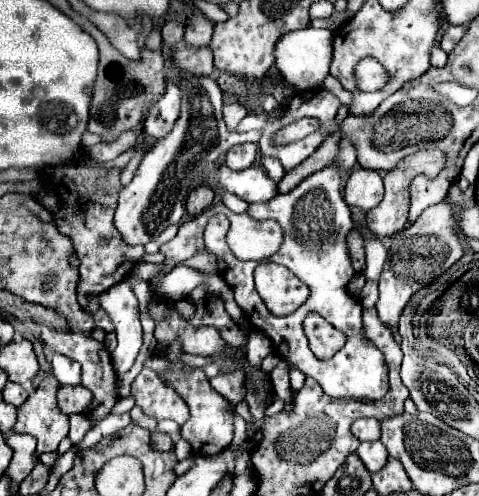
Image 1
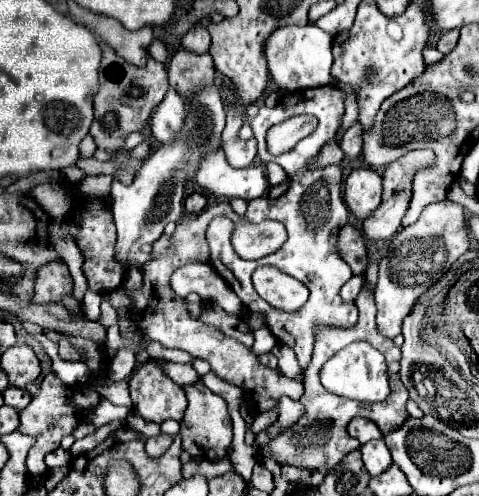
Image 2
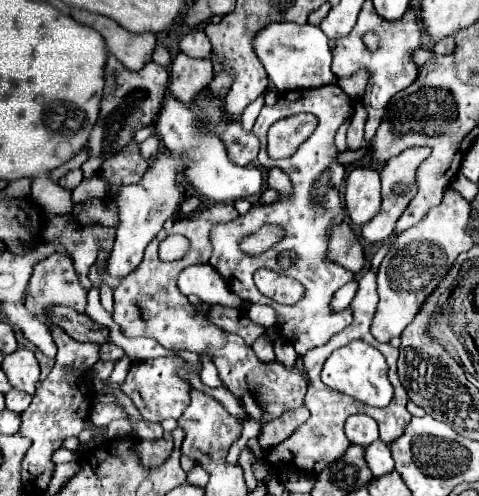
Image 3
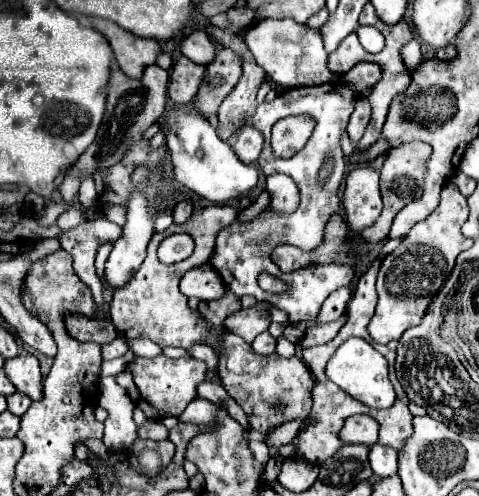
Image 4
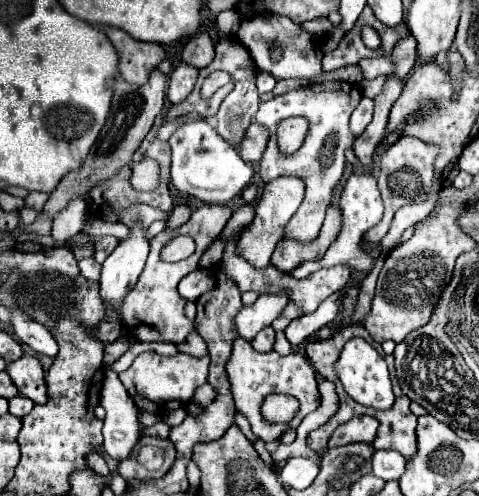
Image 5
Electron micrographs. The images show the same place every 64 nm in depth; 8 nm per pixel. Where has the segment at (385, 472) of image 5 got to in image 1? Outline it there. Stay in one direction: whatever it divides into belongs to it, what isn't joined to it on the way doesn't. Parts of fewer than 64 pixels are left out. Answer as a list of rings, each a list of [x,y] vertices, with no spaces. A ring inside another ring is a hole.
[[[380,440],[378,442],[362,442],[358,446],[356,454],[360,456],[360,460],[364,462],[364,466],[370,472],[378,472],[386,464],[386,458],[388,458],[388,452]]]

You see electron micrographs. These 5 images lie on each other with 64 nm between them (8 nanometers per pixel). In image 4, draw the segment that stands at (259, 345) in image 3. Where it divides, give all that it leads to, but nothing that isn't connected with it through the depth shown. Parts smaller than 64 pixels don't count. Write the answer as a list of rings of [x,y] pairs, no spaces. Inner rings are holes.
[[[262,332],[260,336],[256,336],[256,340],[252,342],[252,350],[260,356],[270,356],[274,352],[274,346],[276,346],[276,340],[268,334],[268,332]]]

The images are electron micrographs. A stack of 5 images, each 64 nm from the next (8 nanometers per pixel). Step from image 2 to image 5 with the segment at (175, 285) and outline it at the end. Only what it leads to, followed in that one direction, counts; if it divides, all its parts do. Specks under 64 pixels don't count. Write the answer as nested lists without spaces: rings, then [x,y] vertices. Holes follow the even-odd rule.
[[[198,268],[198,270],[190,272],[178,284],[178,292],[187,301],[198,300],[204,292],[210,292],[212,288],[216,288],[216,278],[214,278],[212,270],[208,270],[208,268]]]

